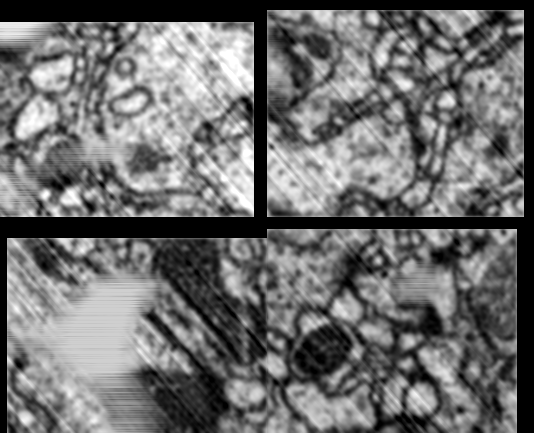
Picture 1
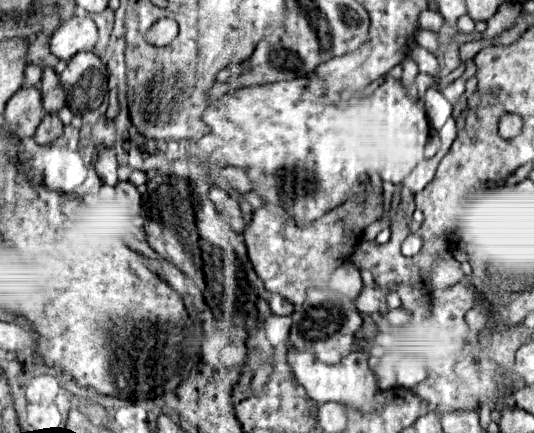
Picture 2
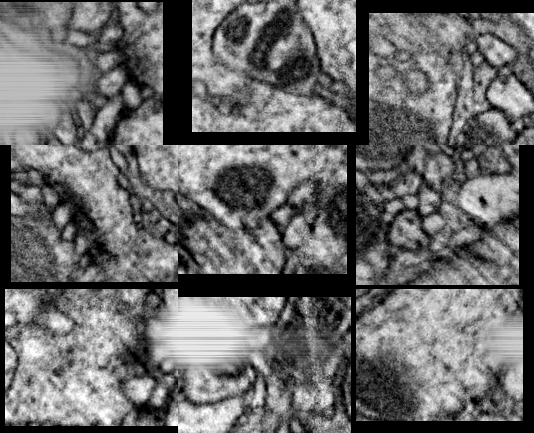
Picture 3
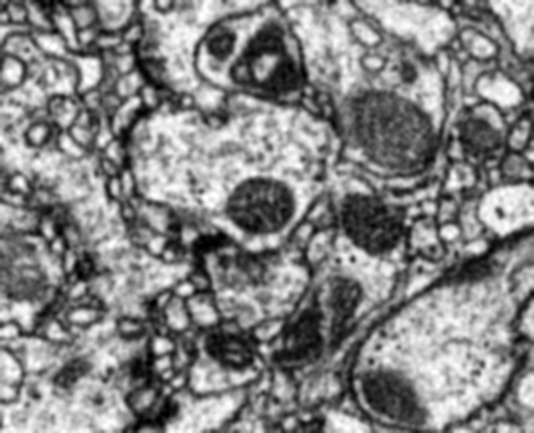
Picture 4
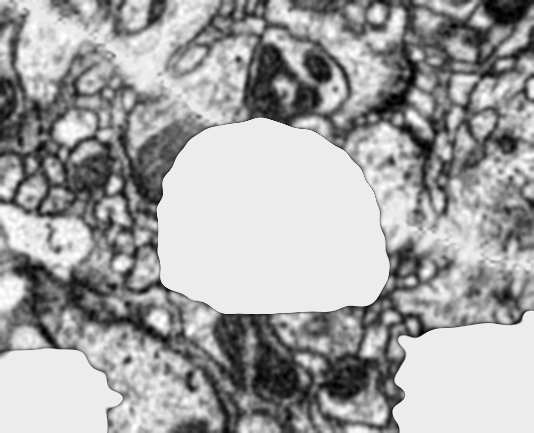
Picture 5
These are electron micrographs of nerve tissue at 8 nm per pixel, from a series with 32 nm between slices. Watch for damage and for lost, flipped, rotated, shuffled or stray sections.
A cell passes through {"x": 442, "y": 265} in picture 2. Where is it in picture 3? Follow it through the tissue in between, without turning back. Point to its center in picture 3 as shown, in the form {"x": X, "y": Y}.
{"x": 90, "y": 276}

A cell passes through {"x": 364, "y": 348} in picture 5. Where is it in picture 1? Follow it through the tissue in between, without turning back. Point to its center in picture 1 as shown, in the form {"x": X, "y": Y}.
{"x": 346, "y": 308}

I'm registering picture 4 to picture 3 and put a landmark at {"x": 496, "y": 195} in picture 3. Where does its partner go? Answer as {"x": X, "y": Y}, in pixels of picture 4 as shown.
{"x": 514, "y": 206}

